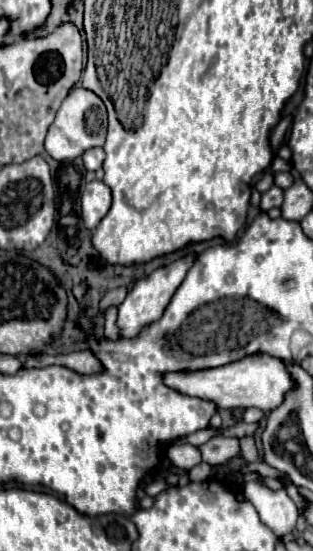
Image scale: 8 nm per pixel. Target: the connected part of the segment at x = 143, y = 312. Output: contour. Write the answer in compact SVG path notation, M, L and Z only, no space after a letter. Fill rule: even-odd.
M187 253L187 255L183 255L181 259L177 259L177 261L169 263L169 265L165 265L165 267L155 269L149 277L139 279L139 281L131 287L131 291L129 291L127 297L125 297L125 301L119 305L119 321L117 321L117 323L119 323L119 327L121 327L121 335L123 335L123 337L133 337L133 335L137 335L145 325L153 323L155 319L159 319L159 317L163 315L167 303L171 301L173 293L177 291L177 287L179 287L181 281L185 279L185 275L187 275L187 271L191 269L195 257L197 257L195 253Z

